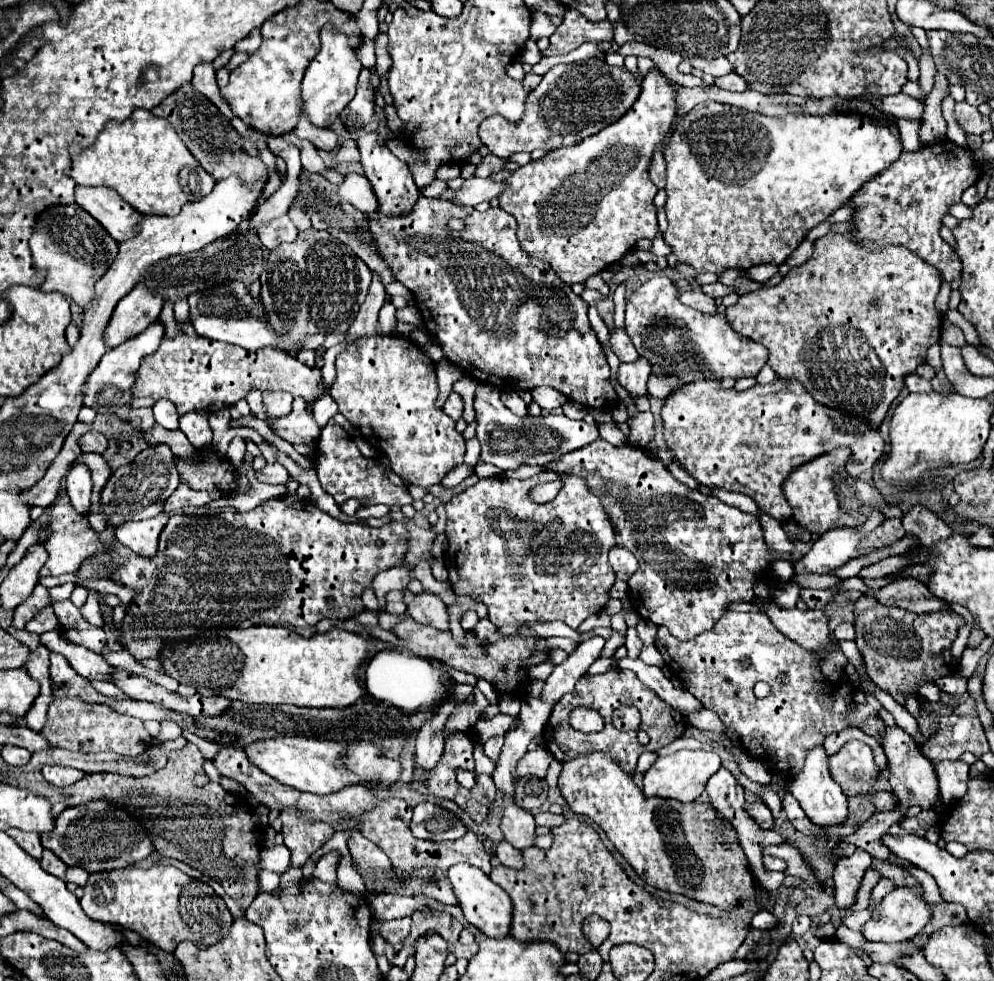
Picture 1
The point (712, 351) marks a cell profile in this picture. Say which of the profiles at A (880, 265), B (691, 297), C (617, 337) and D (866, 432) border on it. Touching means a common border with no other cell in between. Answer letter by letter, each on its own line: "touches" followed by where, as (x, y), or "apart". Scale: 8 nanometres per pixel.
A: touches (747, 337)
B: touches (692, 307)
C: touches (632, 343)
D: touches (701, 380)

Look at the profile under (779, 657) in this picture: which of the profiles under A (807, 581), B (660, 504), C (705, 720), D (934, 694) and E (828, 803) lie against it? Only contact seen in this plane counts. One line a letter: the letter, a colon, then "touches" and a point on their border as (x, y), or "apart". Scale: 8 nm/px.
A: apart
B: touches (695, 636)
C: touches (716, 714)
D: apart
E: touches (804, 761)

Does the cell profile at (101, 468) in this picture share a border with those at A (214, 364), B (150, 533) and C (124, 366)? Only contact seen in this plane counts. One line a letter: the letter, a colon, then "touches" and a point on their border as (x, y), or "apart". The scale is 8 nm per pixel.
A: apart
B: apart
C: apart

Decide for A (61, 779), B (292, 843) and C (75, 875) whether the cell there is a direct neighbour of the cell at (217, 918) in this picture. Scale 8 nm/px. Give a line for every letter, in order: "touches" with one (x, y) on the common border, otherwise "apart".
A: apart
B: apart
C: touches (86, 881)

